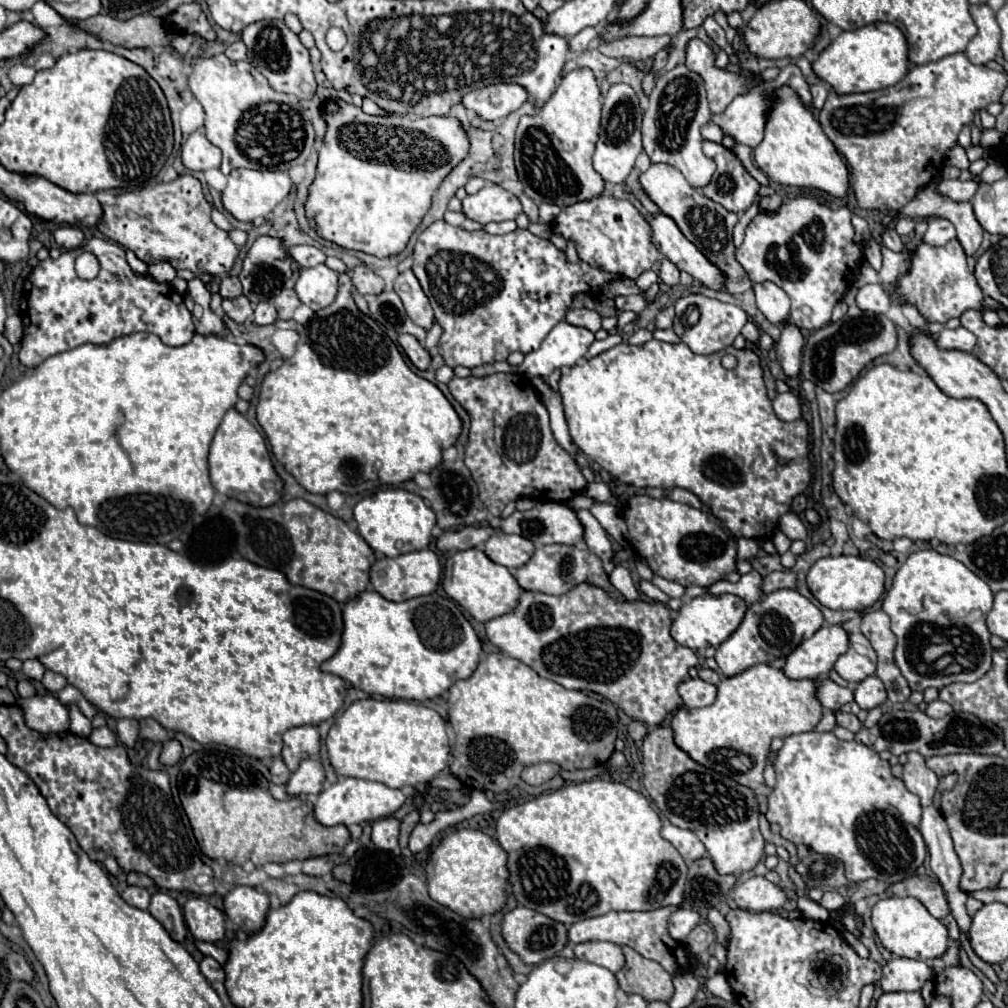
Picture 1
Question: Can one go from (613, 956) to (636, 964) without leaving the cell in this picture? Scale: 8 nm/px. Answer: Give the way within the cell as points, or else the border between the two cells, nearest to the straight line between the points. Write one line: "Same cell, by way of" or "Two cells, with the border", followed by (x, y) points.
Two cells, with the border (615, 974), (618, 973), (625, 966), (626, 963), (622, 946)

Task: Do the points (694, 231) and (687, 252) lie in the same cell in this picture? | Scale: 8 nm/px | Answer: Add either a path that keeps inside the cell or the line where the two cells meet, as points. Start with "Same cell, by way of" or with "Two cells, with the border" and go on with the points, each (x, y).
Two cells, with the border (671, 217), (681, 230), (681, 233), (691, 243), (694, 243), (697, 249), (705, 257), (708, 257), (708, 260), (711, 260), (713, 264)

